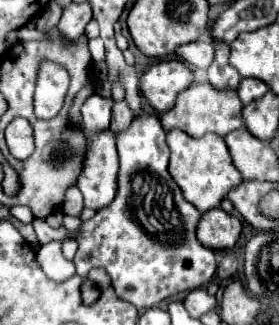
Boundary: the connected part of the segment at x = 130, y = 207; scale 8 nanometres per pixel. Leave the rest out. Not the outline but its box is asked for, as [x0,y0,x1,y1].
[73,113,216,309]

